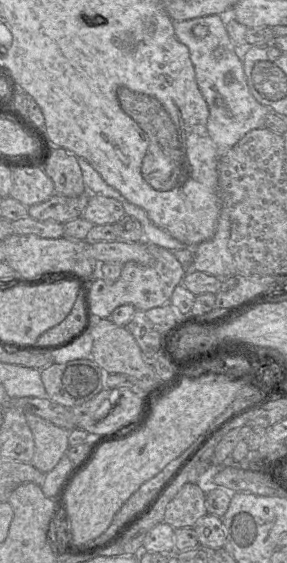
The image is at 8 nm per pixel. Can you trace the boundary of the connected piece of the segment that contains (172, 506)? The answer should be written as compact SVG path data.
M186 483L167 505L163 522L174 529L193 528L205 515L205 491L195 483Z

